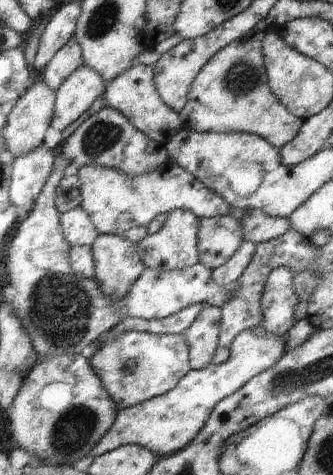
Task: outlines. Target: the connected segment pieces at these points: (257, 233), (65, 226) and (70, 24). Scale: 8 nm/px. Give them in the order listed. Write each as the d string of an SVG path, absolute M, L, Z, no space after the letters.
M245 212L239 217L244 241L257 243L268 242L288 232L288 218L271 217L262 212Z
M81 206L61 213L60 226L70 246L91 246L99 235Z
M66 1L58 2L50 16L48 24L44 27L44 32L40 36L40 44L34 56L34 68L38 74L44 72L44 68L50 64L50 59L54 54L73 37L76 22L81 12L81 4Z

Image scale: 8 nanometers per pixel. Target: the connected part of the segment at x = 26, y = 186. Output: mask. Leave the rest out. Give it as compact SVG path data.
M43 145L32 150L30 154L23 154L14 159L9 195L15 207L20 206L27 212L32 210L48 176L52 174L54 162L56 162L56 152Z

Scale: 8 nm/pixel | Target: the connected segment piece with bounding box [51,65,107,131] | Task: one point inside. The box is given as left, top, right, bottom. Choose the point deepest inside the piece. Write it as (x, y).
(78, 92)

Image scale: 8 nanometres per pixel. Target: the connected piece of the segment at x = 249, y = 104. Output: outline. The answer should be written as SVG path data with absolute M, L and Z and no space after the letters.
M268 18L260 20L250 34L242 36L219 50L212 58L206 62L196 75L194 82L188 92L186 104L179 112L181 128L184 130L197 130L203 133L250 133L261 136L276 148L282 148L288 142L296 138L303 120L290 114L276 96L272 94L267 84L267 72L264 64L264 54L262 54L261 40L265 33L274 29L268 26Z

